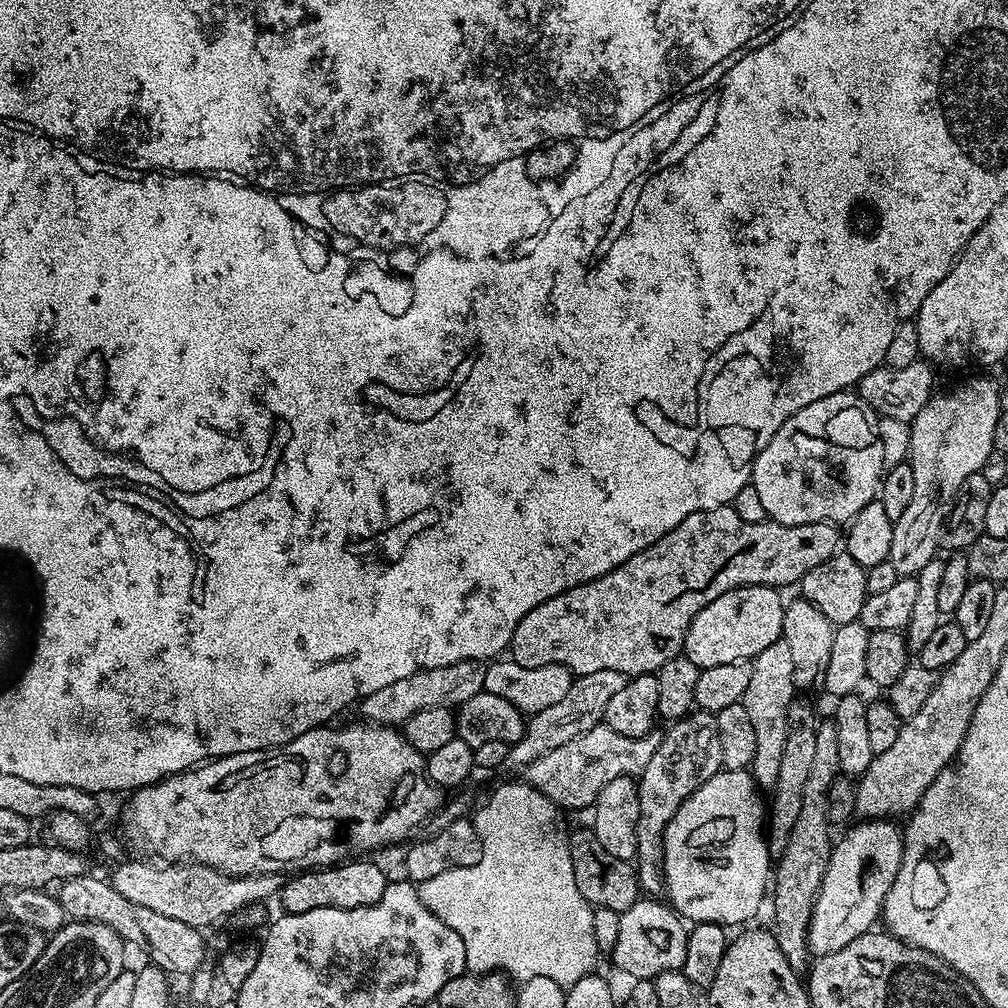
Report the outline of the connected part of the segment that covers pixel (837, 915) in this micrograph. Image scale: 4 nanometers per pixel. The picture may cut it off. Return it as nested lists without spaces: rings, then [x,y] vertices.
[[[881,818],[879,820],[864,820],[863,822],[856,822],[852,829],[845,834],[844,837],[839,837],[832,850],[832,859],[828,861],[828,869],[824,871],[824,877],[820,883],[820,892],[816,896],[816,901],[812,907],[812,917],[808,923],[808,951],[816,956],[825,956],[826,954],[834,954],[834,950],[842,950],[842,946],[846,946],[849,942],[854,942],[854,938],[858,938],[862,934],[873,931],[877,927],[878,921],[881,919],[884,911],[884,899],[890,890],[890,886],[894,886],[894,878],[900,869],[902,862],[902,854],[904,853],[904,838],[899,827],[895,828],[893,821],[888,818]]]

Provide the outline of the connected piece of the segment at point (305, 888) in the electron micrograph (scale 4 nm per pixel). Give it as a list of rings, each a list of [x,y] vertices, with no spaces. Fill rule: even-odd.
[[[352,858],[327,868],[304,870],[301,876],[285,879],[280,885],[278,901],[287,915],[306,914],[323,908],[361,908],[377,904],[388,889],[390,877],[368,858]]]

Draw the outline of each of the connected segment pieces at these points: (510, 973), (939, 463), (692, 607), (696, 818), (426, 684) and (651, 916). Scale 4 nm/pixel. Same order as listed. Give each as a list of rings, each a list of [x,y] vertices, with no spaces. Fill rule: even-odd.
[[[525,782],[498,785],[492,797],[474,815],[482,842],[480,861],[474,866],[446,870],[446,874],[438,874],[438,878],[418,885],[425,906],[462,938],[467,971],[502,972],[516,982],[541,976],[571,986],[595,969],[592,967],[598,957],[596,913],[578,890],[572,850],[556,825],[556,813],[556,804],[533,785]]]
[[[988,374],[976,375],[980,376],[949,392],[937,391],[910,422],[908,454],[914,470],[914,499],[906,506],[906,514],[893,523],[894,538],[888,555],[901,577],[915,577],[926,562],[937,559],[936,547],[941,547],[944,521],[956,492],[994,454],[994,430],[1000,417],[1002,389]]]
[[[731,506],[695,512],[658,538],[658,542],[622,562],[622,566],[534,606],[514,630],[510,658],[527,668],[563,664],[576,676],[594,674],[594,670],[618,670],[628,678],[656,674],[662,665],[683,653],[690,622],[714,598],[747,584],[765,584],[777,590],[783,589],[783,584],[795,585],[814,566],[837,555],[841,548],[842,532],[835,524],[790,526],[769,519],[744,522]]]
[[[721,770],[702,782],[670,818],[664,831],[664,892],[685,921],[744,924],[763,900],[765,903],[770,888],[770,857],[766,808],[760,805],[759,794],[756,781],[747,771]]]
[[[463,660],[441,668],[422,668],[407,678],[398,678],[390,686],[382,686],[382,690],[374,690],[374,694],[363,697],[358,708],[361,708],[367,721],[378,726],[400,726],[409,716],[422,710],[441,706],[459,706],[465,704],[474,694],[484,691],[485,665],[479,660]]]
[[[641,898],[630,906],[630,910],[618,916],[620,926],[614,949],[616,964],[630,975],[637,976],[640,982],[651,981],[663,972],[683,969],[690,947],[690,932],[685,921],[667,903],[659,904],[656,900],[659,899]]]

